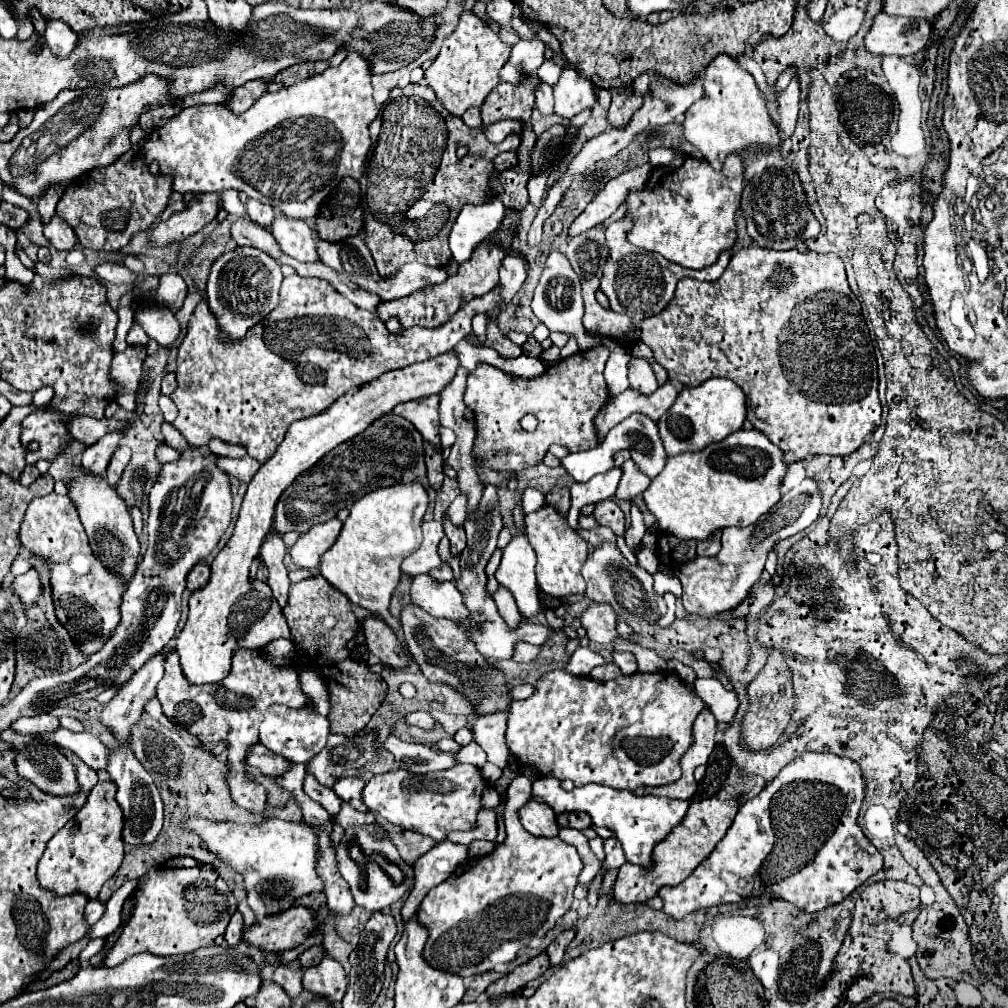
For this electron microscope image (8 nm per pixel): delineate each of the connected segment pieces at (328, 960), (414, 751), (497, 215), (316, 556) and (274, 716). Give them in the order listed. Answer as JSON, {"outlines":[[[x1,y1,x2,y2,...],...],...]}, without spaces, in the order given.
{"outlines":[[[324,955,324,959,318,965,304,969,302,985,314,995,328,997,332,1003,338,1003,346,993,348,979,344,967,336,959]],[[394,728,386,737,386,741,382,741,382,747,386,751,394,753,398,767,404,767,404,769,410,769,416,773,428,773,428,771,446,769,446,767,456,765,456,761,454,761,456,753,446,753,446,751,440,751,436,747,422,745,422,743,400,741,394,734]],[[492,199,482,205,462,207,450,231,450,251,454,261,464,263,472,255,476,245,500,227,502,219,504,205,500,199]],[[330,519,326,523,314,525,308,533,300,535,294,547,290,549,292,563,302,569,316,569,320,565,320,557,324,551,332,547,336,537,340,535,342,523,338,519]],[[274,703,266,709,264,719,260,723,260,743,272,753,282,755,290,763,308,763,312,757,316,757,324,749,326,737,330,733,328,725,330,725,328,719,316,713,314,709,308,709,308,707,292,709,288,705]]]}

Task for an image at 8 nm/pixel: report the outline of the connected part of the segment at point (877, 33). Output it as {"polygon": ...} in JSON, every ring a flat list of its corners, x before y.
{"polygon":[[884,11,874,17,864,37,864,47,872,55,914,55,922,51,932,35,932,23,926,19,892,17]]}

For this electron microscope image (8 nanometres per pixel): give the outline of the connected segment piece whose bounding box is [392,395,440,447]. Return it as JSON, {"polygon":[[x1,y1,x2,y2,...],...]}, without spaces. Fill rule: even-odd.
{"polygon":[[428,395,422,399,414,399,414,401,406,401,400,403,392,409,396,415,408,419,426,441,434,443,436,447,440,447,440,435,438,435,438,395]]}

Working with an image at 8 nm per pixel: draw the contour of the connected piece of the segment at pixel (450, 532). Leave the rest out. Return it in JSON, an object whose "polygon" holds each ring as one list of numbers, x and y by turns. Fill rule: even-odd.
{"polygon":[[444,519,444,529,446,529,446,537,450,539,450,553,452,555,460,555,466,547,466,533,464,527,454,527,450,523,450,519]]}

